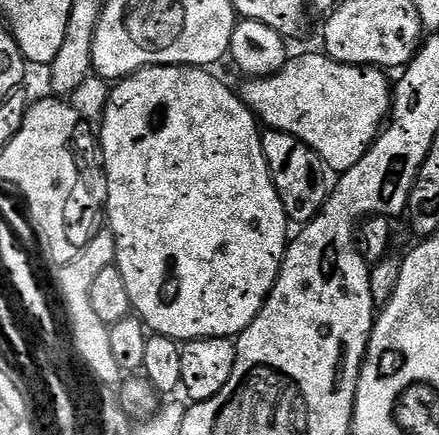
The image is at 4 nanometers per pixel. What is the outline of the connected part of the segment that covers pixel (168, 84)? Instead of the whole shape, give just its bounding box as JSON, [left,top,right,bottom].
[98,67,290,344]

